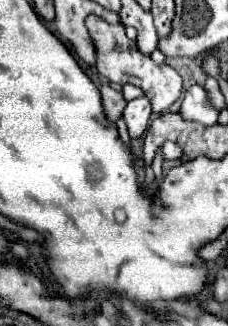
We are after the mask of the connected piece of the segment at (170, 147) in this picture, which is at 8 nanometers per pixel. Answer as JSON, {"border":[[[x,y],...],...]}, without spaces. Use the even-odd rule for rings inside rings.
{"border":[[[165,142],[161,148],[161,154],[165,160],[177,160],[177,158],[183,158],[183,152],[181,148],[175,144],[175,142]]]}

